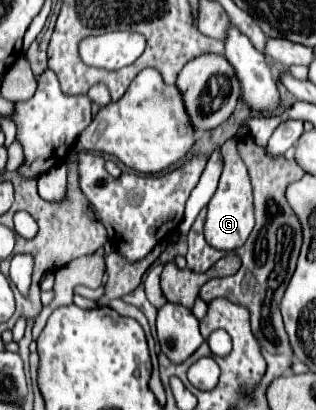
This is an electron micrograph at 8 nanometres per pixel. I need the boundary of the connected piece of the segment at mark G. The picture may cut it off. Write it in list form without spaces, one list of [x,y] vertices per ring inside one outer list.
[[[226,140],[222,144],[224,172],[220,184],[207,205],[207,216],[204,224],[204,236],[208,244],[218,250],[236,250],[240,248],[254,228],[254,204],[252,204],[252,184],[250,174],[236,150],[236,140]]]

